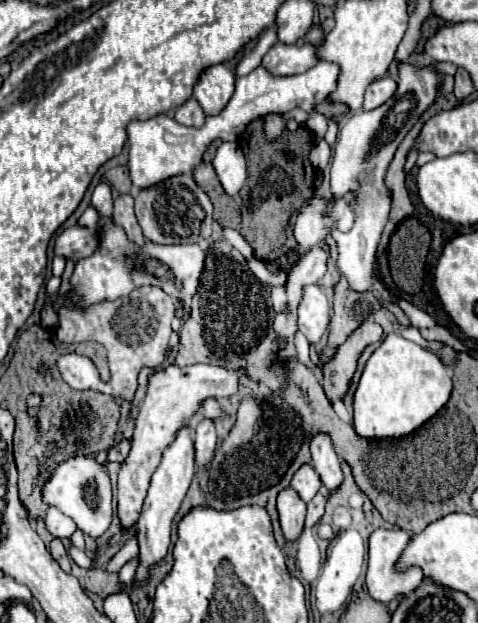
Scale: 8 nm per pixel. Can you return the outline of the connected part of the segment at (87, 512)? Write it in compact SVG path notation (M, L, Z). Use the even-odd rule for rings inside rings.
M70 456L62 460L58 466L48 470L48 478L42 486L44 502L48 506L56 506L60 512L70 516L76 526L92 536L102 536L112 520L112 488L106 472L106 464L94 456Z

